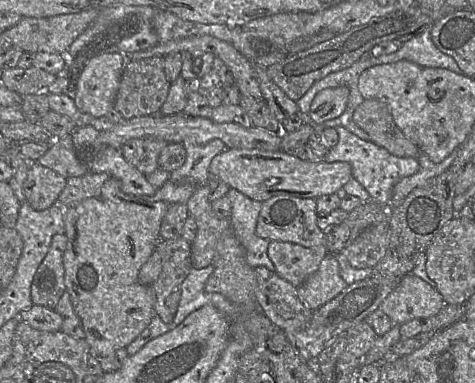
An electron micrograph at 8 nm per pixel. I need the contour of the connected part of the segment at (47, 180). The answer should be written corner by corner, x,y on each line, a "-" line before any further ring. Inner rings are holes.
38,162
30,163
23,192
26,201
37,211
48,209
57,204
66,186
66,180
55,171

